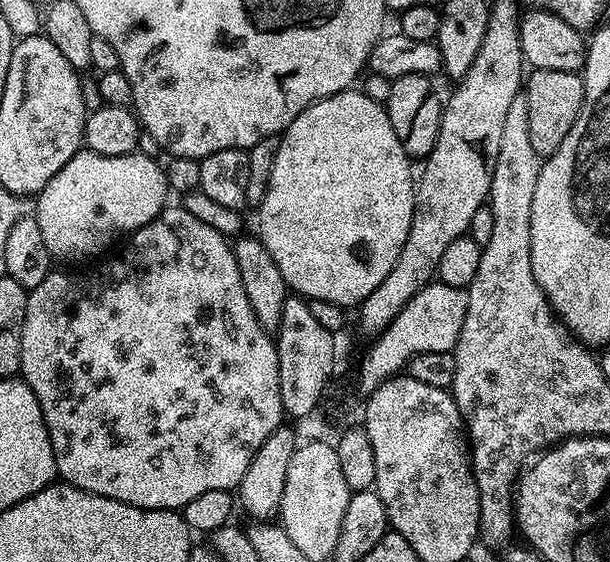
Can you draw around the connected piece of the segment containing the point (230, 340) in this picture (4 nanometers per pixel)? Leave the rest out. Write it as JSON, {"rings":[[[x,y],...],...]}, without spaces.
{"rings":[[[171,204],[158,218],[134,231],[123,244],[119,254],[104,257],[104,262],[88,274],[52,272],[37,284],[37,288],[30,290],[21,328],[19,369],[23,381],[33,388],[41,404],[47,431],[51,434],[55,473],[66,485],[128,502],[137,508],[179,512],[189,500],[201,496],[201,492],[234,491],[245,476],[257,448],[269,440],[274,430],[284,425],[277,352],[272,335],[257,324],[257,316],[253,316],[253,308],[249,308],[249,296],[245,296],[245,287],[241,285],[241,272],[237,272],[232,243],[217,232],[217,228],[201,224],[201,220],[184,210],[182,205]]]}

